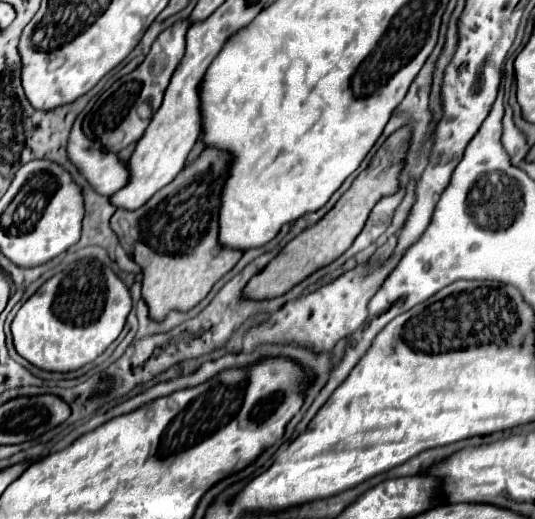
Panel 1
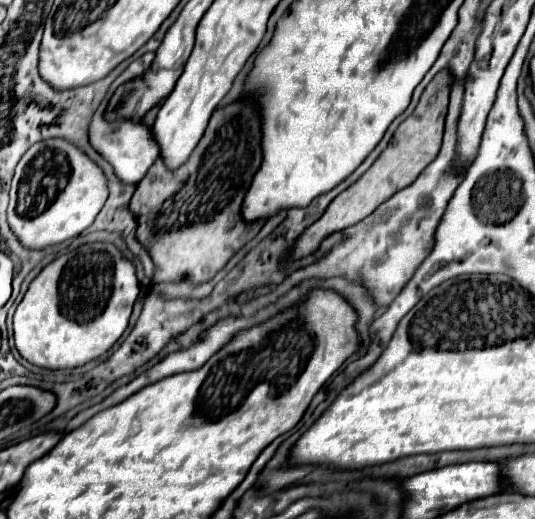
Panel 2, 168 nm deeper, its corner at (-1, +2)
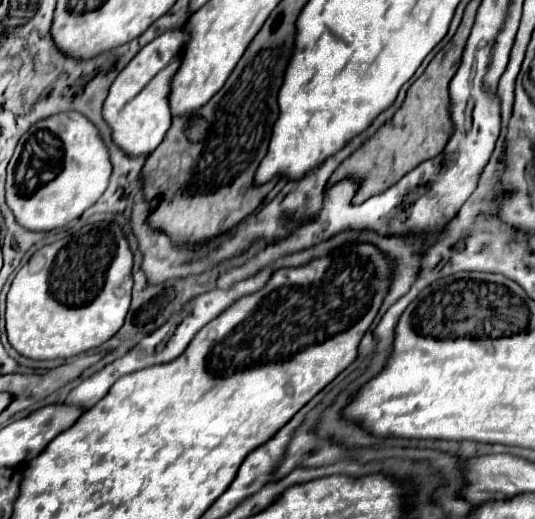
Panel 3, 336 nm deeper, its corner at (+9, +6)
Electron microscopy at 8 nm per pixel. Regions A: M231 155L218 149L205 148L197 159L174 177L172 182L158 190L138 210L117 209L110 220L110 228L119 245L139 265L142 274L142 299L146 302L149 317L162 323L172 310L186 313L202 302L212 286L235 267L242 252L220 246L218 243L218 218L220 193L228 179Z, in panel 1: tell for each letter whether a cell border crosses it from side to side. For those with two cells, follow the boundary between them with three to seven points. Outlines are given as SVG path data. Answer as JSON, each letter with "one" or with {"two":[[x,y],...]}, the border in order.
{"A":"one"}

